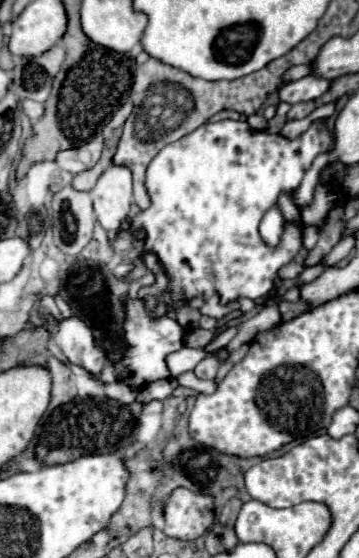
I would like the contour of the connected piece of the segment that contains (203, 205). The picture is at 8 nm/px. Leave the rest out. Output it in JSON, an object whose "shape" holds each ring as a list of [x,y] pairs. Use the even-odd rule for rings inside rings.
{"shape":[[[225,119],[217,123],[205,123],[179,141],[169,143],[155,155],[155,159],[147,167],[145,187],[151,205],[131,219],[131,229],[123,229],[111,239],[111,245],[121,259],[113,269],[113,275],[117,279],[125,279],[125,275],[135,267],[137,259],[153,253],[165,269],[167,293],[173,301],[191,301],[195,297],[209,299],[211,293],[219,295],[221,305],[235,301],[237,297],[247,297],[253,301],[259,297],[267,297],[275,287],[277,271],[287,265],[303,247],[303,233],[301,225],[285,221],[279,245],[269,247],[259,235],[261,217],[277,205],[281,193],[293,197],[303,173],[311,167],[317,155],[331,149],[329,145],[333,145],[333,139],[325,127],[325,119],[313,121],[309,129],[295,139],[287,139],[279,133],[255,131],[247,121]],[[141,229],[145,231],[145,239],[137,239],[135,233],[129,233]]]}

